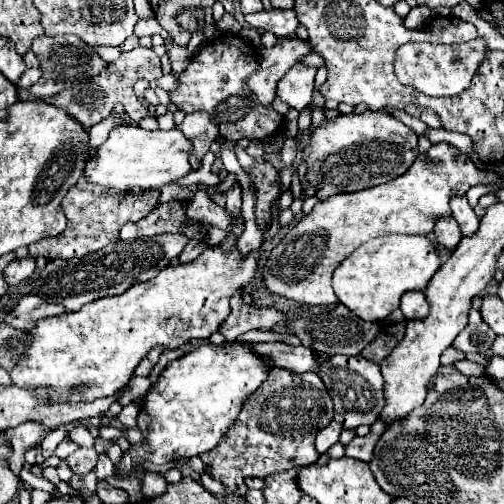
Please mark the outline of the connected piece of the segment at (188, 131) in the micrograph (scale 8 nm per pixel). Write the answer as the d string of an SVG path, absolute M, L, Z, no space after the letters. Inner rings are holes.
M193 112L187 114L185 120L179 124L179 130L193 142L191 152L191 164L197 170L201 166L203 156L209 152L209 146L219 136L219 130L215 128L213 120L207 116L207 112Z

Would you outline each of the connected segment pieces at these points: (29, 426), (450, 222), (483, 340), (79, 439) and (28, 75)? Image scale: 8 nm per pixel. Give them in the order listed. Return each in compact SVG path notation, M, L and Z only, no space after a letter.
M27 422L27 424L5 430L5 436L13 448L7 462L15 474L19 474L23 464L25 464L25 452L29 448L37 446L47 434L49 434L49 428L43 428L43 424L35 424L35 422Z
M439 218L435 224L435 236L437 236L439 244L443 244L447 248L455 248L459 244L459 240L463 238L457 222L453 218Z
M471 310L469 324L457 336L453 346L463 352L487 352L493 340L495 340L495 332L491 332L491 328L483 322L479 310Z
M83 426L73 428L71 434L69 434L69 440L73 440L75 444L79 444L81 448L93 448L93 436L91 436L91 432L89 432L87 428L83 428Z
M27 68L19 78L17 88L31 88L39 78L41 78L41 68Z

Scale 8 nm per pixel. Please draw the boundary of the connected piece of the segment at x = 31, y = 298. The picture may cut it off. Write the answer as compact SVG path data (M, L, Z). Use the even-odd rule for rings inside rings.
M27 294L19 300L19 304L11 312L5 314L3 322L21 332L29 332L31 328L35 328L39 320L49 318L49 316L59 316L63 312L65 308L61 304L47 304L37 294Z

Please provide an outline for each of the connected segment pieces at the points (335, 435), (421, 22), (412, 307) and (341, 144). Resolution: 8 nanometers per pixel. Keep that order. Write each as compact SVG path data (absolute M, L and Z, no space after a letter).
M331 422L329 426L325 426L319 434L317 434L317 440L315 440L315 448L323 454L323 452L327 452L335 442L339 442L339 436L341 436L341 432L343 432L343 426L339 424L339 422Z
M415 6L407 14L407 18L403 20L403 24L405 24L407 30L421 30L429 22L429 18L431 18L431 10L427 6Z
M407 292L401 300L401 312L407 320L421 320L429 312L429 304L423 292Z
M385 110L341 114L335 120L325 120L313 130L311 144L303 152L309 166L309 184L317 188L321 200L327 200L337 192L359 192L363 188L391 182L405 174L419 156L417 134Z

